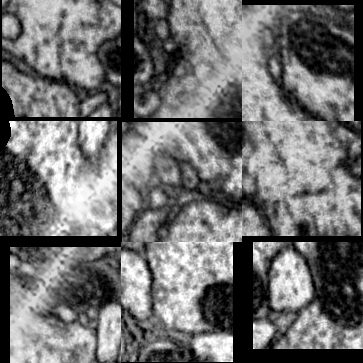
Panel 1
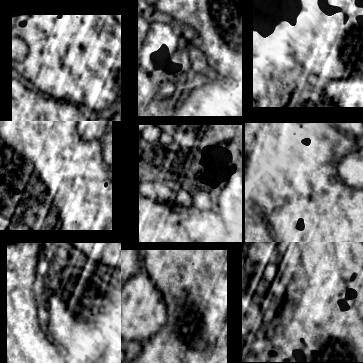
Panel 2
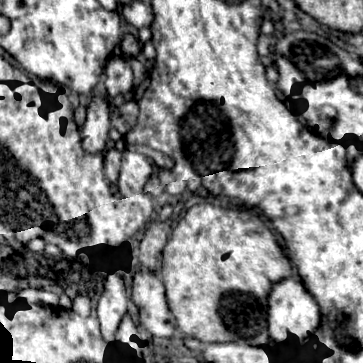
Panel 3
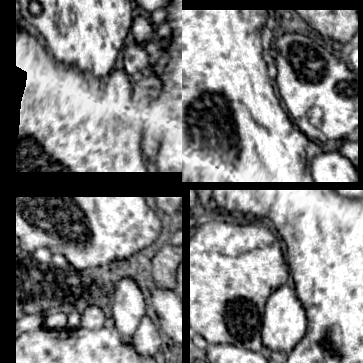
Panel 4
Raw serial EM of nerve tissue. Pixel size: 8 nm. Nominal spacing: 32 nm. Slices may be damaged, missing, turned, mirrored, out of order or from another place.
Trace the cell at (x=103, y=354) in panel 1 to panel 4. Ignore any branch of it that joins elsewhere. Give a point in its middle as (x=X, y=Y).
(x=130, y=309)

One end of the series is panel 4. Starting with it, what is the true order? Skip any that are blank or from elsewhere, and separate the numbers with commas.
4, 3, 2, 1

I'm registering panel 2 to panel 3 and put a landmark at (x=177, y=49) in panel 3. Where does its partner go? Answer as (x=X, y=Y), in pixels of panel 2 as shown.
(x=309, y=287)

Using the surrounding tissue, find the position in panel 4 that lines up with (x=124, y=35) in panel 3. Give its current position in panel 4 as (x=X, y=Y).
(x=135, y=20)

